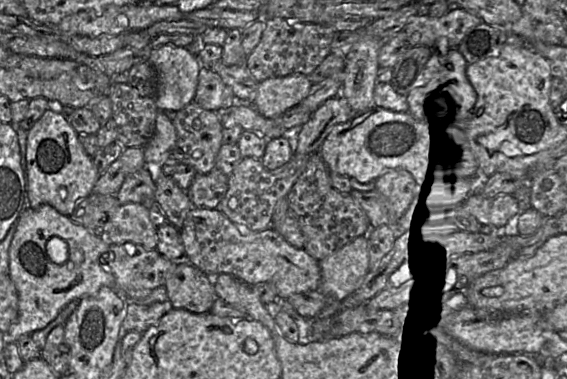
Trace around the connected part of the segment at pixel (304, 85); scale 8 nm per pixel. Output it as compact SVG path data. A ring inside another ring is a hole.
M298 73L265 79L258 84L252 106L265 118L276 118L299 105L312 85L308 76Z

